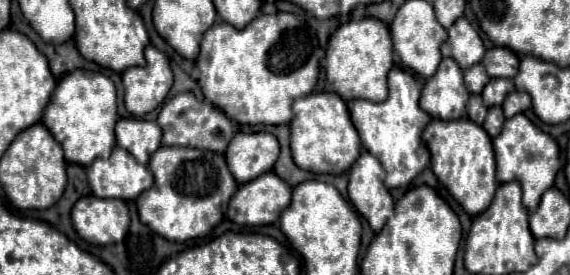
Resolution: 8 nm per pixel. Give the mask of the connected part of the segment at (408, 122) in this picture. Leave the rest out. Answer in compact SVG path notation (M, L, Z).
M393 68L389 72L389 98L385 102L367 102L353 100L349 104L351 120L359 132L359 138L387 172L385 184L387 188L403 188L407 186L425 166L429 166L429 150L421 138L431 116L419 106L421 88L411 72L403 68Z

